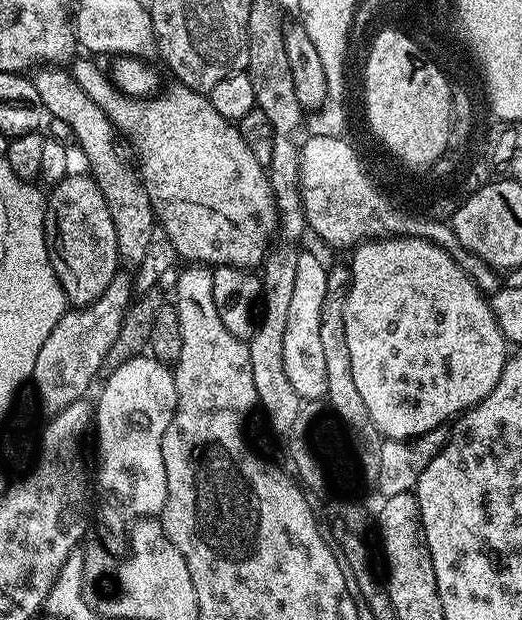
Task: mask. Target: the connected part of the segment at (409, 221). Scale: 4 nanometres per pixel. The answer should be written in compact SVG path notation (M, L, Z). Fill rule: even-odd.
M317 131L314 137L309 137L306 141L303 141L301 145L301 198L303 199L303 207L305 208L305 224L310 230L313 229L326 241L329 245L349 245L348 247L356 246L358 243L366 239L380 239L383 237L418 237L424 241L430 241L435 243L439 248L445 249L451 255L451 259L455 259L455 263L459 263L459 267L463 267L463 271L468 277L473 278L473 282L476 283L477 288L486 295L492 295L500 292L503 288L503 282L501 282L502 274L498 270L492 269L489 264L483 259L479 259L479 255L475 255L471 251L467 251L467 247L463 247L463 243L459 243L459 235L455 235L452 224L446 223L445 225L441 221L432 221L429 217L421 217L425 215L418 215L416 212L410 211L406 208L391 207L391 203L387 203L384 197L377 196L377 190L373 189L369 185L369 181L365 180L365 177L361 174L361 169L358 168L357 161L354 161L353 152L350 152L350 147L344 144L341 139L331 139L328 137L325 131Z

